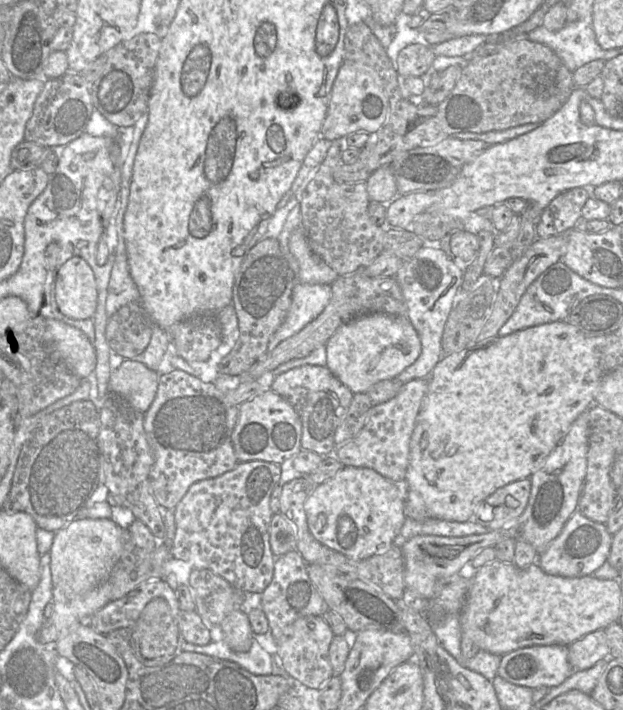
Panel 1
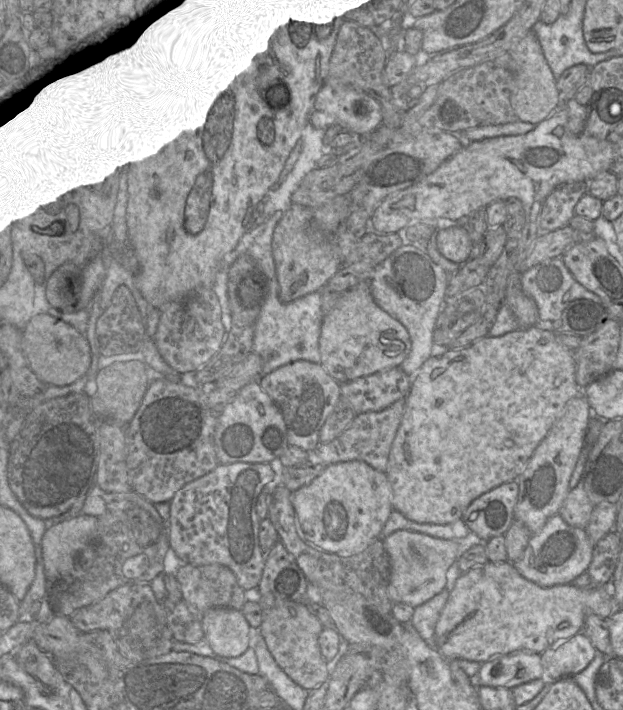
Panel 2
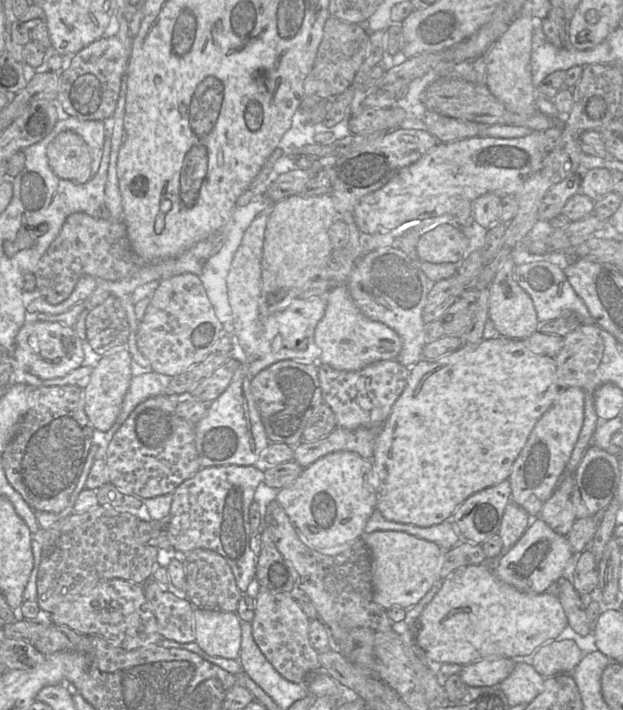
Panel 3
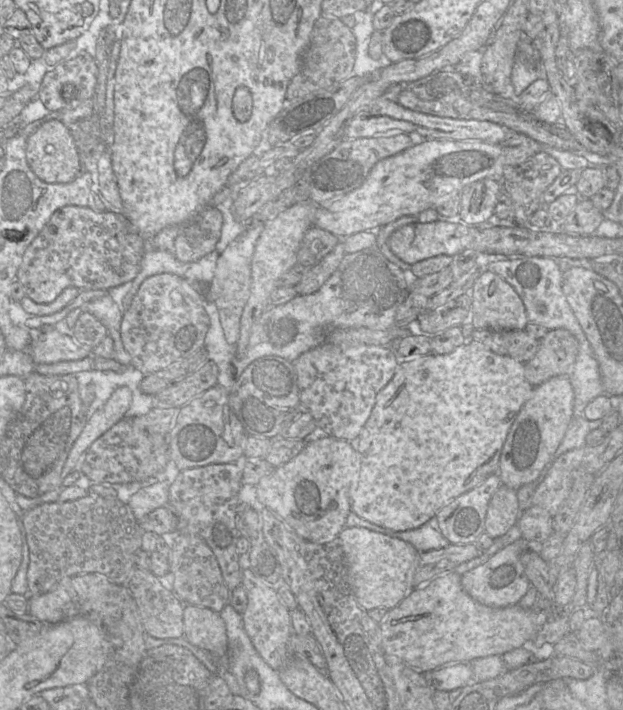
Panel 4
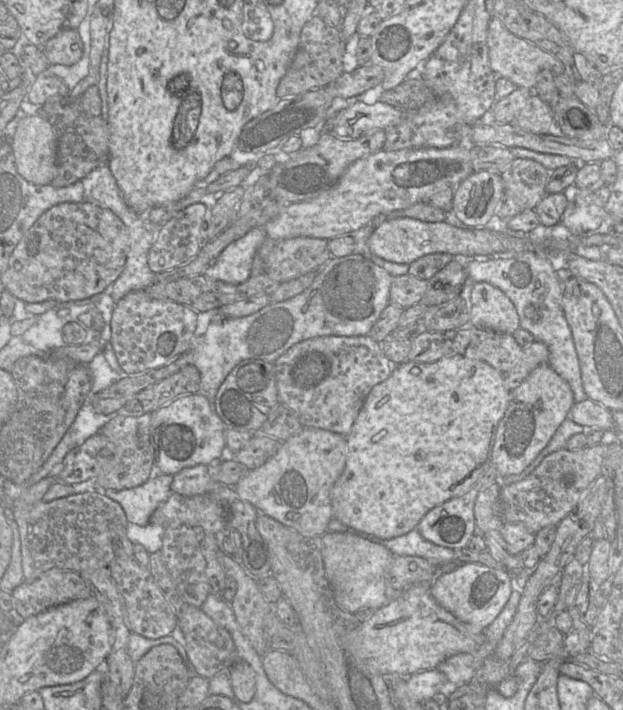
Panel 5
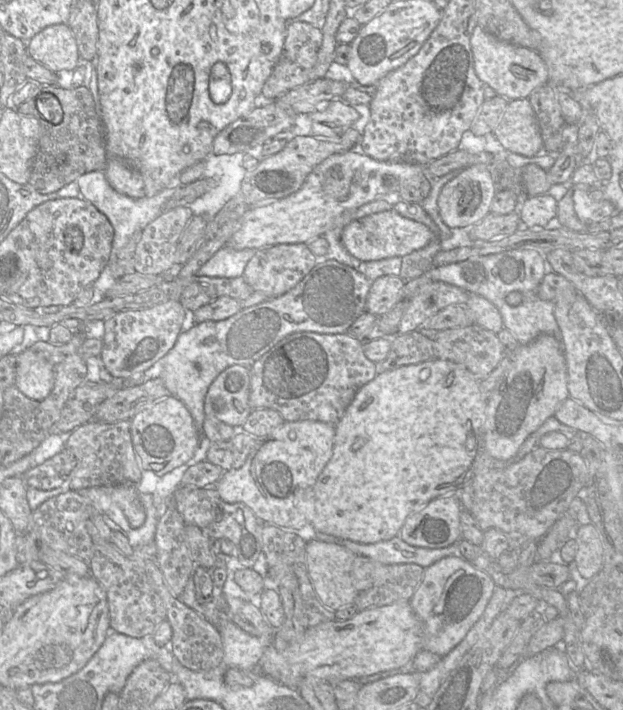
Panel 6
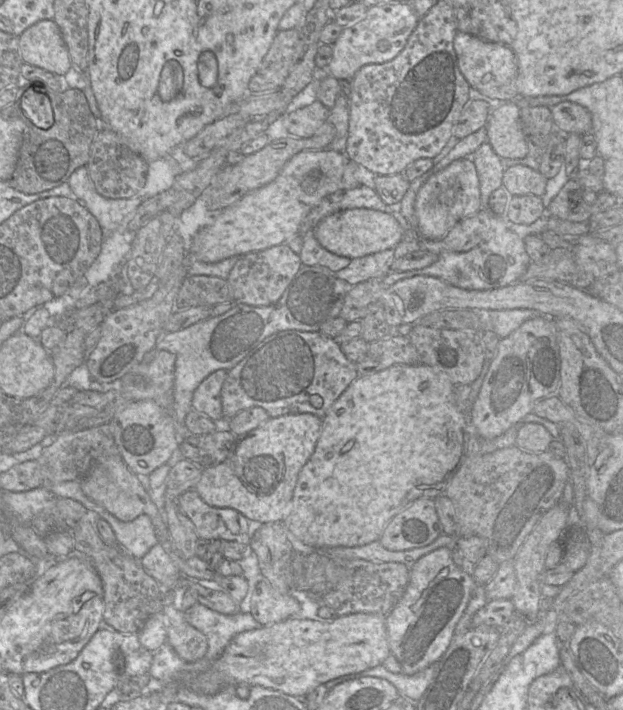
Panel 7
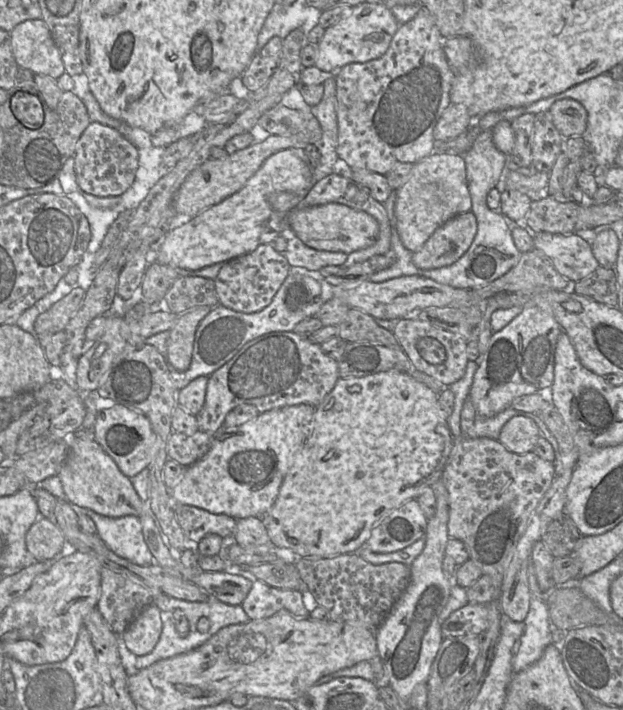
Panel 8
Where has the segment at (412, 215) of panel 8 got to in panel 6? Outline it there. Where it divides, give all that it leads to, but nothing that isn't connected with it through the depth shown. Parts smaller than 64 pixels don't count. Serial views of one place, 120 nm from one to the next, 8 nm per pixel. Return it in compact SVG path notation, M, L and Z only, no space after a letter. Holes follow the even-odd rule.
M477 164L464 168L442 188L438 197L440 216L450 228L471 227L490 212L490 203L496 192L497 183L487 166Z

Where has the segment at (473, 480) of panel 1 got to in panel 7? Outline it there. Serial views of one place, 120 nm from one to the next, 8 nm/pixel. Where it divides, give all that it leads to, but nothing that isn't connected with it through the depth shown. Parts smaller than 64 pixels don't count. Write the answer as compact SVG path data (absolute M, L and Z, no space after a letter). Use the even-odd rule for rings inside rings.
M396 364L367 376L358 376L334 403L328 414L322 418L322 431L315 451L299 472L294 488L291 511L282 521L285 529L297 539L312 546L361 546L378 540L388 522L420 497L435 497L444 493L453 475L465 459L466 415L454 403L454 385L437 369L425 365Z

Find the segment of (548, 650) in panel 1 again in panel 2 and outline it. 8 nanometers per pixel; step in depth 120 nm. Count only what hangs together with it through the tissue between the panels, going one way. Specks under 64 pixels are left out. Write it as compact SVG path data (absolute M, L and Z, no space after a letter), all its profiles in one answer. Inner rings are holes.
M513 651L482 663L478 674L470 678L477 687L511 689L543 677L540 653Z

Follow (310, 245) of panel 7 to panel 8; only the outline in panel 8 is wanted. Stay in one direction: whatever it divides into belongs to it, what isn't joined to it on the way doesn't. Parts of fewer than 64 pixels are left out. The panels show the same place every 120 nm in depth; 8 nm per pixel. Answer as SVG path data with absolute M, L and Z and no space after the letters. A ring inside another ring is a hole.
M286 221L281 230L281 237L287 241L287 248L282 253L291 267L319 271L325 266L342 265L347 259L347 254L343 252L316 250L307 246L287 226Z

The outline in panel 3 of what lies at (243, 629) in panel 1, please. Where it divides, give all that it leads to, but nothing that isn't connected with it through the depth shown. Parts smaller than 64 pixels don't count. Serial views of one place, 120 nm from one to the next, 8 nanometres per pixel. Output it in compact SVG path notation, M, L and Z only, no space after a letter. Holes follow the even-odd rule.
M195 607L193 619L195 642L207 654L238 659L242 631L237 613Z

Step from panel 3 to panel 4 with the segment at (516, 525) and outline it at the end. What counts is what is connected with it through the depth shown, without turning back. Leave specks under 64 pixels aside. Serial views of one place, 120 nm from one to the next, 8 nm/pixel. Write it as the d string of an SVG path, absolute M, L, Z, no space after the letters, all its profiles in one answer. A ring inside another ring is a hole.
M502 484L489 501L484 533L492 538L503 536L517 524L521 514L516 490Z

